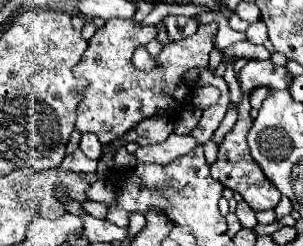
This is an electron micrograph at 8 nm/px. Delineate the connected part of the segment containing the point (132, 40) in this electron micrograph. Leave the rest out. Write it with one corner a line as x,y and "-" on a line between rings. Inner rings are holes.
107,20
103,26
99,26
97,28
97,32
95,32
95,36
89,40
89,48
85,50
85,54
83,54
83,58
81,58
81,64
77,64
75,68
73,68
73,76
75,78
83,78
83,80
87,80
89,82
89,86
85,88
85,92
83,92
83,100
79,102
79,106
77,106
77,130
79,132
95,132
97,134
97,138
101,140
101,144
107,144
107,142
113,142
113,140
117,140
117,138
121,138
125,132
129,132
137,122
141,122
141,120
145,120
145,118
149,118
149,116
153,116
155,112
159,112
159,110
165,110
165,112
169,112
170,118
173,119
177,117
177,114
181,112
189,103
189,90
191,94
191,88
189,84
185,84
185,80
183,80
183,74
187,72
187,70
191,70
191,68
207,68
209,64
209,55
212,49
214,48
214,38
217,34
217,24
213,22
213,24
205,24
205,26
199,26
197,28
197,32
193,34
193,36
189,36
187,40
183,40
183,42
169,42
169,44
165,44
163,46
163,50
159,52
159,56
155,58
155,62
157,62
157,68
153,70
153,72
141,72
139,68
135,68
133,66
133,62
131,62
131,56
133,56
133,52
135,52
135,48
139,48
140,46
147,45
151,40
157,37
157,28
155,25
143,26
143,24
137,24
135,20

